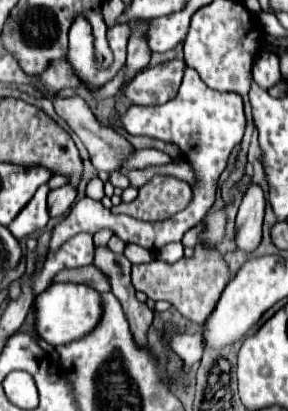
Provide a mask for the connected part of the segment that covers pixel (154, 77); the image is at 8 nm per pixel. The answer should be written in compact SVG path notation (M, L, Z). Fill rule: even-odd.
M173 59L137 73L125 87L123 97L133 105L163 105L177 95L185 61Z

